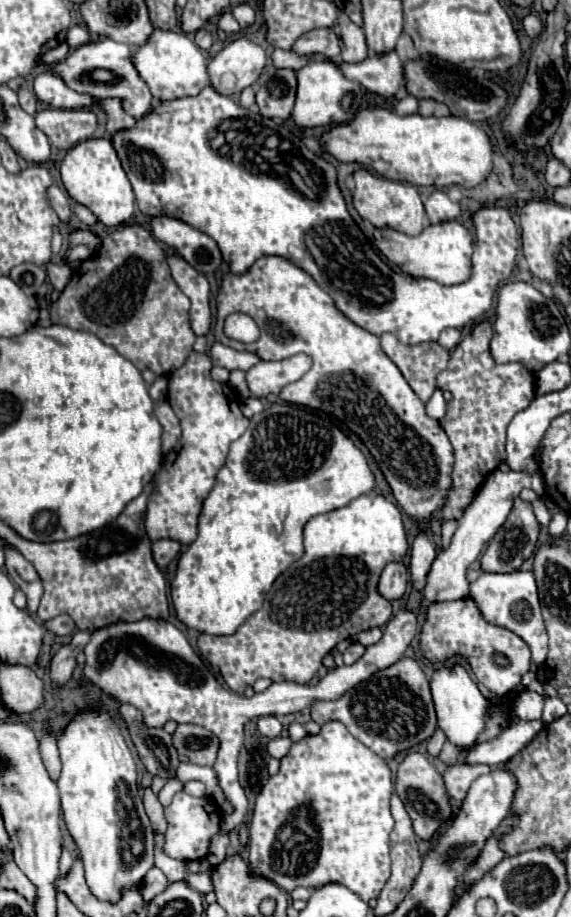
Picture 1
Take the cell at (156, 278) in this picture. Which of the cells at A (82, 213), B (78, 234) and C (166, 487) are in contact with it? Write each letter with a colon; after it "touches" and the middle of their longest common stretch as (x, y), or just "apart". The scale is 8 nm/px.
A: apart
B: touches (101, 245)
C: touches (181, 366)

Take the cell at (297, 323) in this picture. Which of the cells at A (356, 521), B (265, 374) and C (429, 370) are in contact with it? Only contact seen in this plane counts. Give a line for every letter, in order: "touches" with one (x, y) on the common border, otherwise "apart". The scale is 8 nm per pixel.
A: touches (396, 504)
B: touches (290, 357)
C: touches (399, 371)

